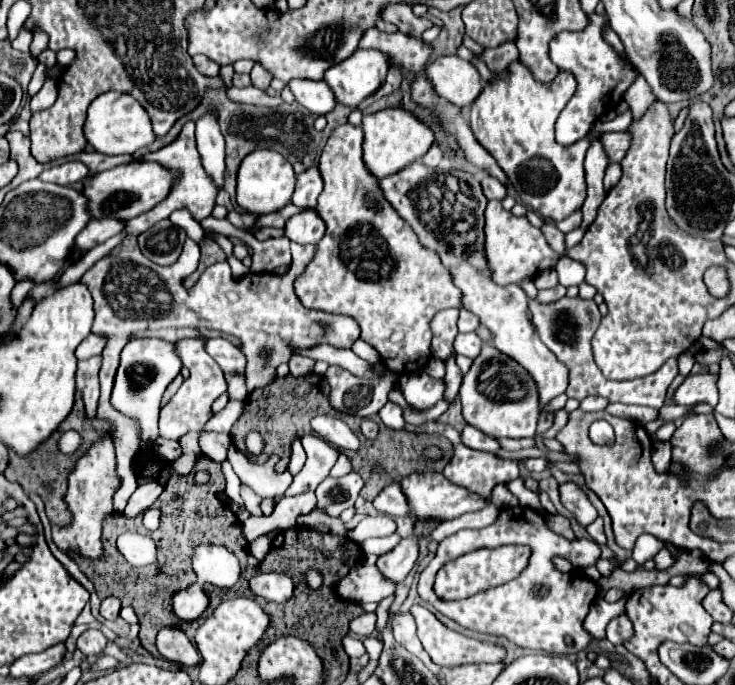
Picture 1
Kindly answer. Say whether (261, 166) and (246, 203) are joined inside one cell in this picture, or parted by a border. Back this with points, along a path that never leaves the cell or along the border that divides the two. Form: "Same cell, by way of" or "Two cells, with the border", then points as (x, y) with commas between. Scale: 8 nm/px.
Same cell, by way of (260, 186)

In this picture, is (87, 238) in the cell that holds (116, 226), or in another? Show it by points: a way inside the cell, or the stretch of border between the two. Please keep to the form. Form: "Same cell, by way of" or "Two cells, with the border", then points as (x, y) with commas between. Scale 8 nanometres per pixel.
Same cell, by way of (101, 228)

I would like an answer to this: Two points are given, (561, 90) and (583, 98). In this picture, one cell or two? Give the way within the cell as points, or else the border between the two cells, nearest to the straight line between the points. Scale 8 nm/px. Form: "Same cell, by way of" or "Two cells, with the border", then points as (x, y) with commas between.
Two cells, with the border (559, 70), (569, 71), (574, 75), (577, 81), (577, 89), (574, 96), (571, 96), (570, 102), (559, 114), (555, 130)

